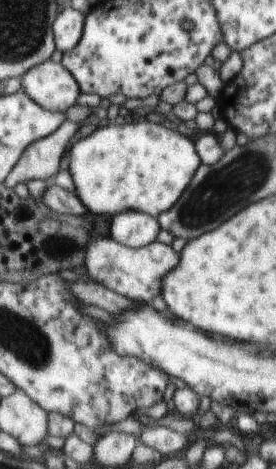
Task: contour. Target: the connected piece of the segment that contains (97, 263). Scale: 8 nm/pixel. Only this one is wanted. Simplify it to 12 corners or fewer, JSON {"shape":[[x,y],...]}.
{"shape":[[88,240],[81,271],[150,305],[179,263],[170,245]]}

